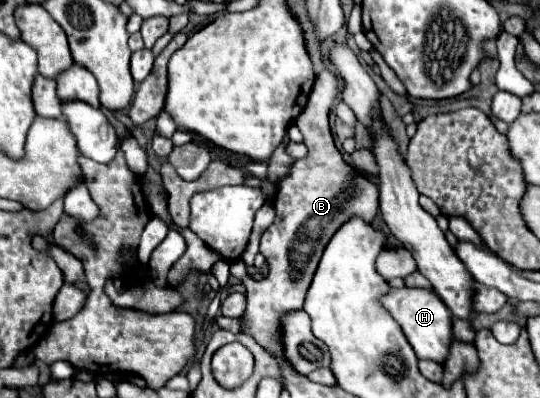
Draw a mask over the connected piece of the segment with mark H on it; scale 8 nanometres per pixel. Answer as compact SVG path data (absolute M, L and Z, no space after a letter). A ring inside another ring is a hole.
M391 289L389 295L383 299L383 305L389 307L395 321L405 331L405 337L409 339L411 347L415 349L419 359L431 359L437 363L443 363L451 351L453 343L453 315L447 309L447 305L439 299L433 291L419 291L419 289Z

